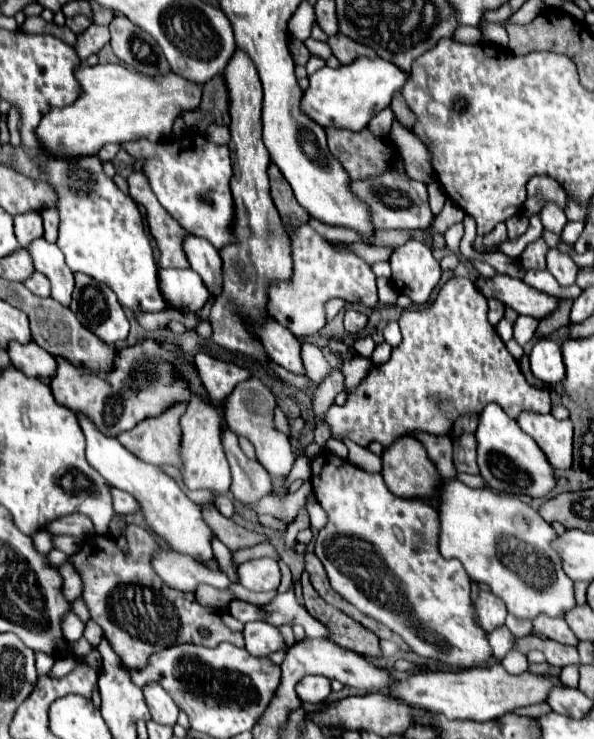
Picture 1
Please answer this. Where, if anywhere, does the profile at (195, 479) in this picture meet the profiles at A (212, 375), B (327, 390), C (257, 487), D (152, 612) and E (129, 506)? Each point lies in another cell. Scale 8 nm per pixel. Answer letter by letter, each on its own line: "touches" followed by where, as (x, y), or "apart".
A: touches (213, 402)
B: apart
C: touches (225, 457)
D: apart
E: apart

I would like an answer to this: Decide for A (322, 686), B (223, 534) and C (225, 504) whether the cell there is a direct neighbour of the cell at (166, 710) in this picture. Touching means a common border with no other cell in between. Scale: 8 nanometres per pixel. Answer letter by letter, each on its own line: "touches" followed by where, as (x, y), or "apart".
A: apart
B: apart
C: apart

